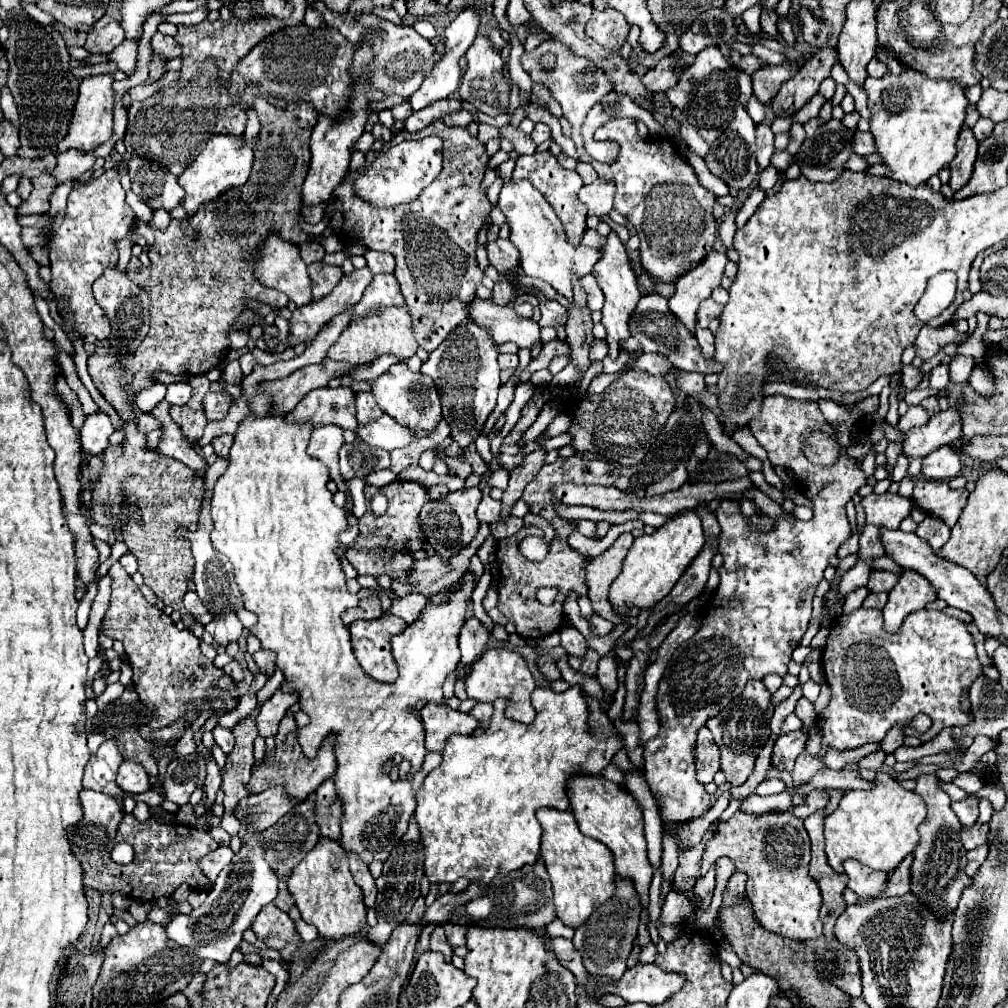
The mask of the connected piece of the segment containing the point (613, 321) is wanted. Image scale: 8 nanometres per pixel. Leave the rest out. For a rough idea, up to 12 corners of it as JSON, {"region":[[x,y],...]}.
{"region":[[612,230],[592,274],[604,292],[610,356],[628,338],[640,294],[626,246]]}

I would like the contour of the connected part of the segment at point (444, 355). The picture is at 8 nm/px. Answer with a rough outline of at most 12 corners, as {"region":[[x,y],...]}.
{"region":[[456,326],[420,372],[468,448],[496,408],[498,344]]}

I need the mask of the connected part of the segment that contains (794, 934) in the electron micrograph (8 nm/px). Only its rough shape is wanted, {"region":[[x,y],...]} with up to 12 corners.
{"region":[[738,810],[704,846],[748,876],[766,930],[822,936],[810,838],[792,812]]}

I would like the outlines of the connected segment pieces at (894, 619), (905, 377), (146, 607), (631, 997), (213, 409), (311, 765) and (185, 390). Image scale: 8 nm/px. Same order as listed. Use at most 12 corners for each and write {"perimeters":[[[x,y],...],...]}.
{"perimeters":[[[904,570],[884,606],[884,630],[936,600],[936,588]],[[902,364],[902,384],[914,390],[922,380],[922,370]],[[120,562],[100,634],[122,640],[152,710],[138,734],[210,708],[232,710],[236,680],[190,630],[148,604]],[[636,964],[604,984],[626,1002],[662,1004],[684,984],[680,972]],[[208,392],[204,410],[208,420],[222,420],[232,398]],[[294,712],[276,734],[276,756],[252,772],[250,792],[284,784],[306,800],[336,772],[328,736],[316,758],[304,756]],[[190,384],[168,386],[166,400],[184,406],[192,394]]]}

